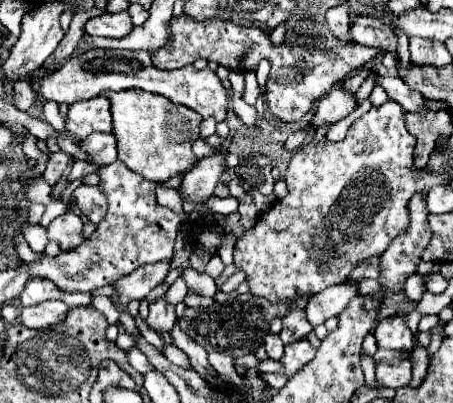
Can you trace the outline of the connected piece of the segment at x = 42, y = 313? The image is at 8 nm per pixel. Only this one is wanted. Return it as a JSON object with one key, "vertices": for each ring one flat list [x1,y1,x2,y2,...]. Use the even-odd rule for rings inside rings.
{"vertices":[[45,301,35,307,23,307,19,323,25,327,51,327,65,319,69,307,61,301]]}

